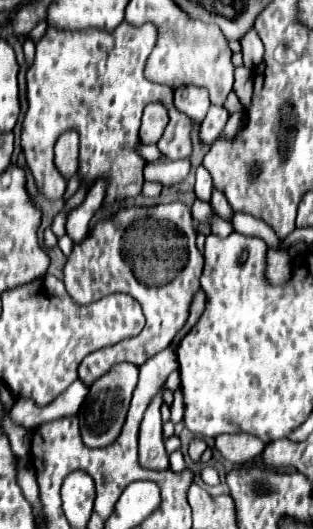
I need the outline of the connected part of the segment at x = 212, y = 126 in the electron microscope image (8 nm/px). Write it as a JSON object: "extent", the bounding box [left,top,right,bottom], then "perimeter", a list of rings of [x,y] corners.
{"extent":[199,106,229,146],"perimeter":[[[211,106],[205,120],[201,122],[201,128],[199,128],[199,140],[207,146],[211,146],[223,132],[225,124],[227,124],[227,118],[229,118],[229,112],[223,108],[223,106]]]}

